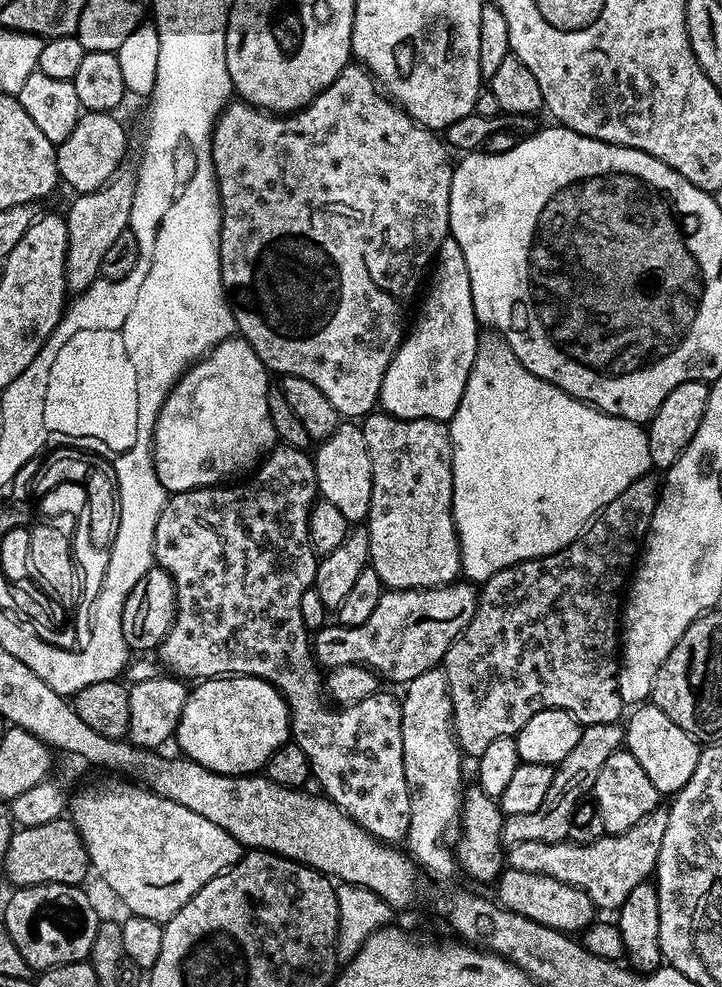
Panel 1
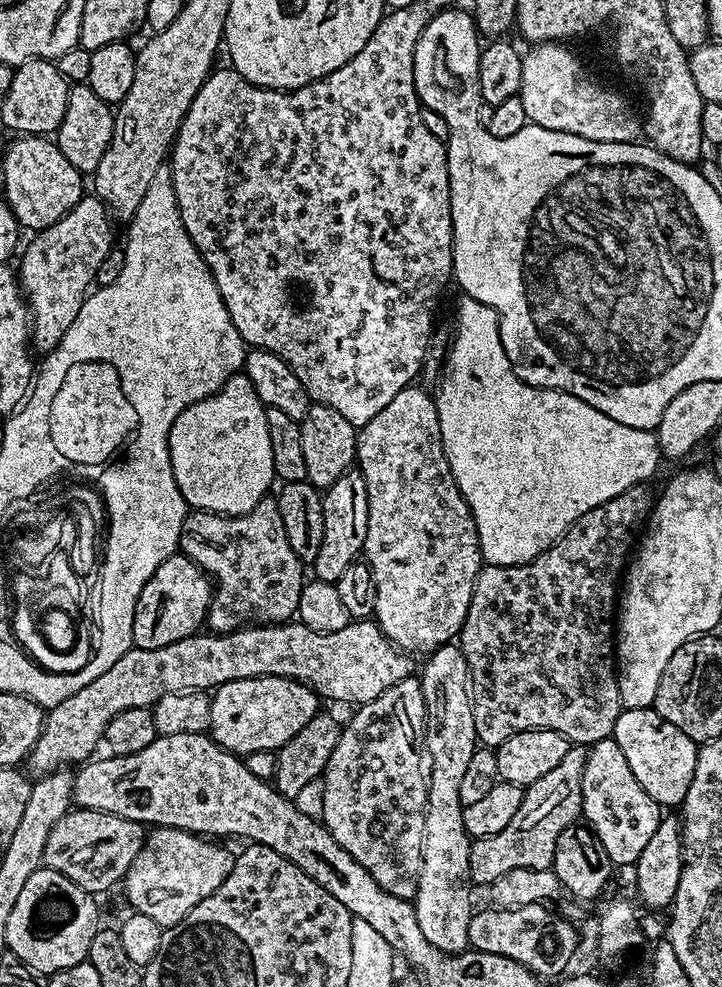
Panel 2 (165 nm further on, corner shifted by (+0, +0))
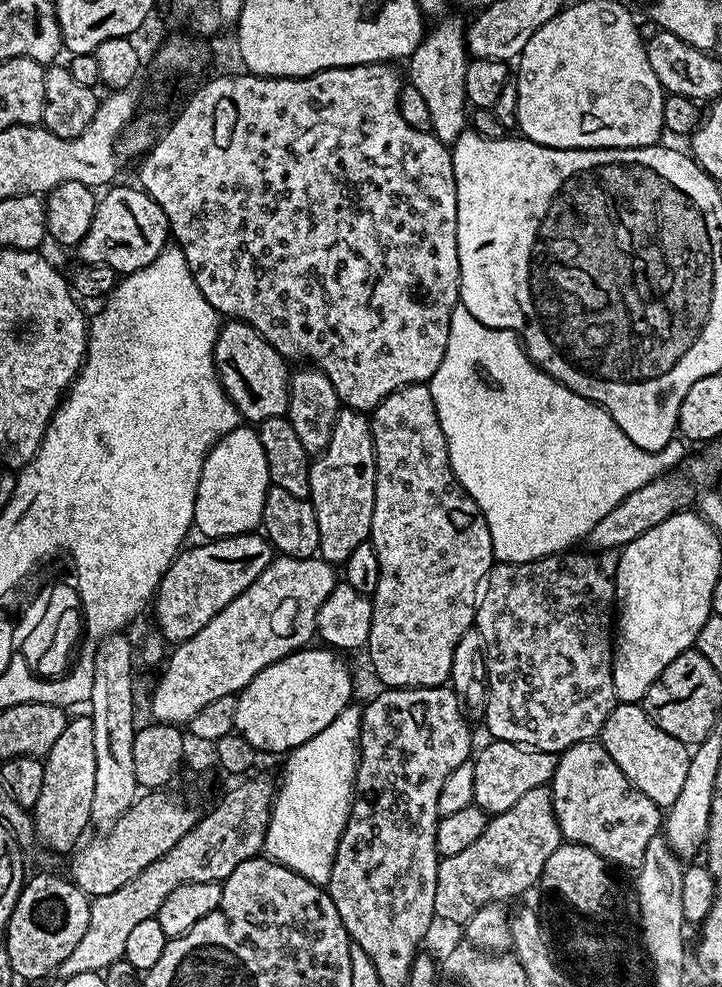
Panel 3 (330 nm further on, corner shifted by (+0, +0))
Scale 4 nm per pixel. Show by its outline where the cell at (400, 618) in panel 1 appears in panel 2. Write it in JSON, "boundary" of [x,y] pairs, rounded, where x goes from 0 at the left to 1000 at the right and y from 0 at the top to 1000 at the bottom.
{"boundary":[[[515,626],[489,628],[486,632],[474,634],[474,638],[461,640],[442,640],[429,638],[429,634],[414,630],[395,630],[339,634],[324,640],[283,643],[259,644],[247,650],[235,650],[235,655],[219,655],[219,659],[197,659],[184,655],[175,663],[169,663],[169,667],[163,667],[163,671],[158,671],[158,675],[152,675],[152,679],[136,683],[136,687],[130,687],[125,695],[114,695],[114,699],[108,699],[108,703],[97,703],[91,711],[80,711],[80,715],[65,718],[58,744],[36,767],[40,778],[37,781],[46,787],[54,788],[118,773],[132,763],[127,761],[141,754],[147,736],[152,736],[152,732],[163,723],[169,723],[169,719],[209,717],[220,709],[230,707],[230,703],[288,701],[325,689],[389,685],[422,693],[450,710],[467,709],[471,713],[503,715],[573,681],[572,666],[550,657],[540,646],[535,646],[535,642]]]}

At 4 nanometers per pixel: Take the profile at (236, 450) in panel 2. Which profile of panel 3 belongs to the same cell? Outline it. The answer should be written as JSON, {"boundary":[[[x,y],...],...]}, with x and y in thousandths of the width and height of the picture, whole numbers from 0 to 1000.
{"boundary":[[[334,432],[306,442],[294,455],[285,460],[280,480],[274,484],[274,501],[269,509],[270,538],[288,547],[306,547],[314,543],[332,543],[337,539],[353,540],[363,531],[363,513],[374,493],[368,459],[363,456],[359,437],[349,432]]]}

